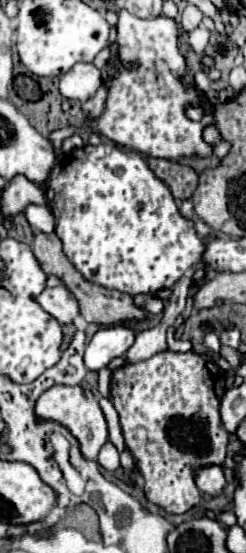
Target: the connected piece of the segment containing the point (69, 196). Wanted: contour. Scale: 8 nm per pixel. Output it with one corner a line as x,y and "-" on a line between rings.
84,144
56,160
48,184
46,202
56,218
56,236
62,240
64,254
82,272
82,276
104,288
136,294
154,294
160,288
172,288
174,282
192,270
204,252
204,244
194,230
194,224
180,216
178,206
168,186
154,176
146,158
108,144

